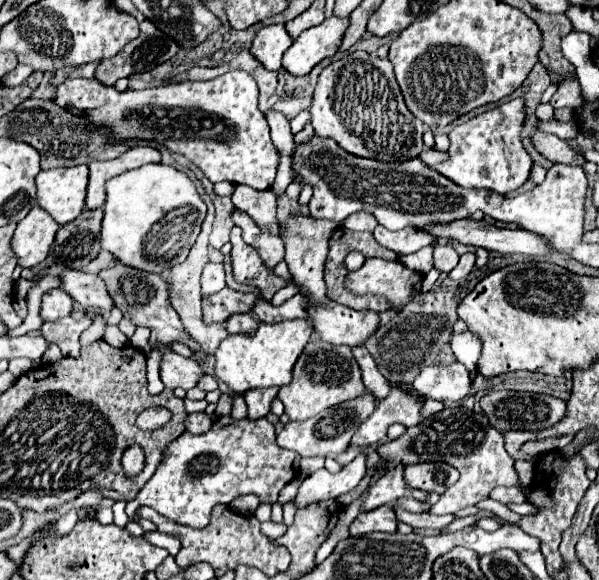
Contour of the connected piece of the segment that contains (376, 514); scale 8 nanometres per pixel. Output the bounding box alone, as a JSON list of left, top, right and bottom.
[350,506,396,536]

